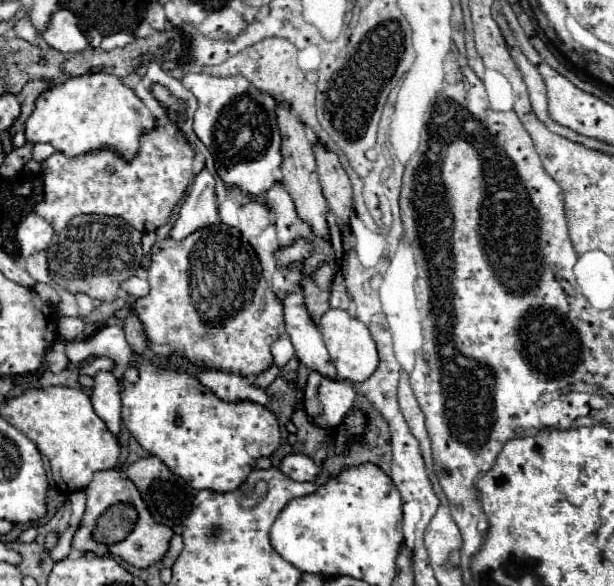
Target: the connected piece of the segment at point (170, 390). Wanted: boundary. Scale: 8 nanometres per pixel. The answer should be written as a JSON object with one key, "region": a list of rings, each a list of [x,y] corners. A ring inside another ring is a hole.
{"region":[[[104,326],[98,332],[94,332],[90,338],[80,342],[66,344],[66,356],[72,364],[80,364],[88,358],[100,358],[106,356],[114,362],[114,368],[110,370],[120,378],[122,382],[122,422],[130,430],[130,434],[138,440],[138,444],[148,450],[152,456],[160,458],[168,470],[172,470],[176,476],[182,476],[192,488],[196,490],[212,490],[212,492],[232,492],[238,490],[248,474],[254,470],[256,462],[262,456],[272,456],[276,448],[280,446],[280,426],[276,422],[276,416],[266,408],[258,406],[254,402],[224,402],[210,388],[206,388],[198,376],[190,370],[170,370],[170,368],[158,368],[150,360],[136,356],[126,342],[122,326]],[[128,368],[138,370],[138,382],[128,382],[124,378],[124,372]],[[174,418],[182,418],[182,426],[174,426]]]}

